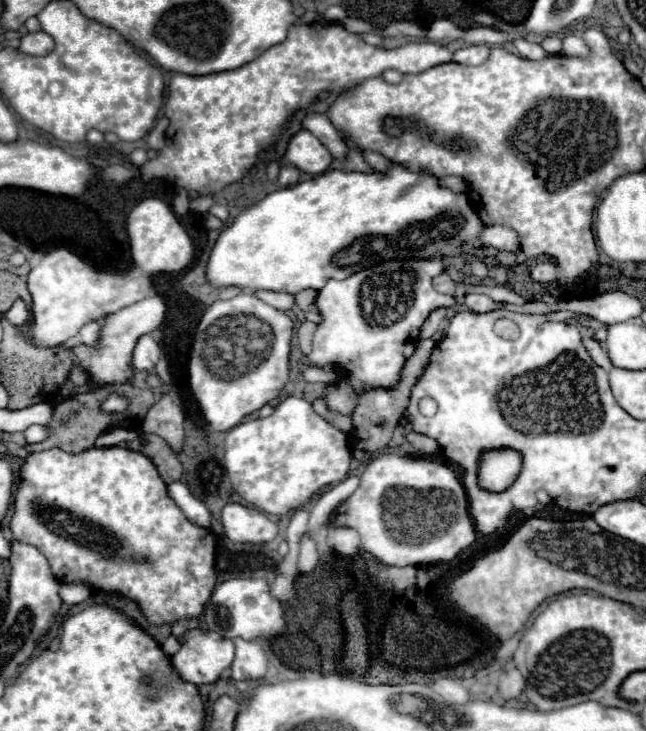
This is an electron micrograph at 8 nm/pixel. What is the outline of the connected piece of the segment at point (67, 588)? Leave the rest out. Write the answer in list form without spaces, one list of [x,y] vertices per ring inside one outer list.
[[[63,583],[59,595],[65,603],[77,605],[77,603],[83,603],[91,595],[91,587],[87,583]]]

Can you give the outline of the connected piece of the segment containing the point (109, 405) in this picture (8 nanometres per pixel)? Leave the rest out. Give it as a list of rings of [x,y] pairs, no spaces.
[[[113,393],[113,395],[109,395],[109,397],[105,399],[105,403],[103,403],[103,411],[125,411],[127,405],[129,405],[129,401],[127,401],[125,397]]]

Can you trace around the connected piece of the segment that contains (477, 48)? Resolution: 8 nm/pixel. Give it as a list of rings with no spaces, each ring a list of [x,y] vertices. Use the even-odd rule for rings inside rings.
[[[469,45],[469,47],[463,47],[463,49],[455,51],[453,61],[463,63],[463,65],[481,65],[481,63],[487,61],[489,51],[491,49],[487,45]]]

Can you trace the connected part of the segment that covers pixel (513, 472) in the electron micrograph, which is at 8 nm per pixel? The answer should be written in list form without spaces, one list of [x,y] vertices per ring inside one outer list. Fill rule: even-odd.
[[[489,449],[481,453],[477,481],[485,491],[505,491],[521,471],[521,453],[513,449]]]

